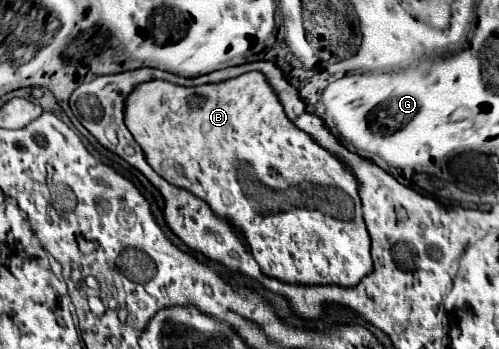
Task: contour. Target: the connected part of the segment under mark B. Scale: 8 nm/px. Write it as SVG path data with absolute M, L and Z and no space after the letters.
M247 72L237 76L237 78L223 80L223 82L217 82L217 84L205 84L205 86L177 86L177 84L171 84L171 82L165 82L165 80L143 82L127 98L125 124L127 124L129 132L133 134L133 138L137 140L137 144L141 144L149 166L159 176L163 176L167 182L171 182L175 186L181 186L181 188L187 188L189 192L195 192L195 196L207 200L207 204L211 204L211 208L215 208L215 212L219 212L221 216L227 216L227 220L235 220L235 224L239 224L239 228L243 228L243 234L247 236L247 242L251 244L251 252L253 252L255 260L259 262L263 274L275 276L279 280L287 280L287 282L293 282L293 284L341 284L341 286L351 286L351 284L359 284L359 280L363 276L367 276L367 272L371 272L371 254L369 254L371 240L369 240L367 228L363 224L361 200L359 200L359 194L357 194L359 184L355 184L355 178L351 178L351 172L347 172L339 164L339 160L335 160L333 154L327 154L327 150L319 148L305 132L299 130L287 118L275 90L271 88L271 84L267 84L267 80L261 72Z

